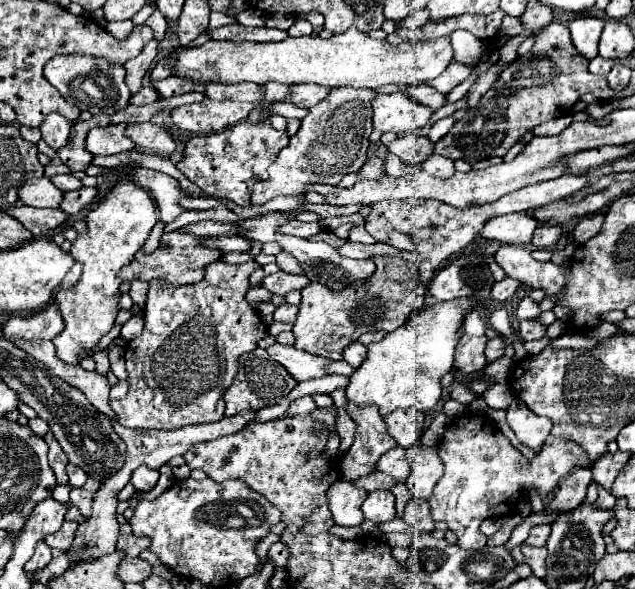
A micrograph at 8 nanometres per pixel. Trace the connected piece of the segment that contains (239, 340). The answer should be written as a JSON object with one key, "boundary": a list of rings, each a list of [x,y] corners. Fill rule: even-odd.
{"boundary":[[[215,260],[205,266],[203,280],[195,284],[173,286],[163,278],[149,280],[147,302],[143,306],[143,334],[129,340],[125,346],[129,390],[121,400],[109,400],[111,410],[123,426],[175,430],[189,424],[217,422],[223,418],[223,394],[237,376],[239,356],[255,350],[259,340],[269,336],[265,322],[245,300],[249,276],[257,268],[259,264],[255,260],[235,266]],[[153,356],[225,358],[225,364],[221,364],[221,376],[217,376],[209,388],[201,388],[193,400],[177,404],[177,400],[169,400],[169,388],[157,380],[157,372],[153,372]]]}

